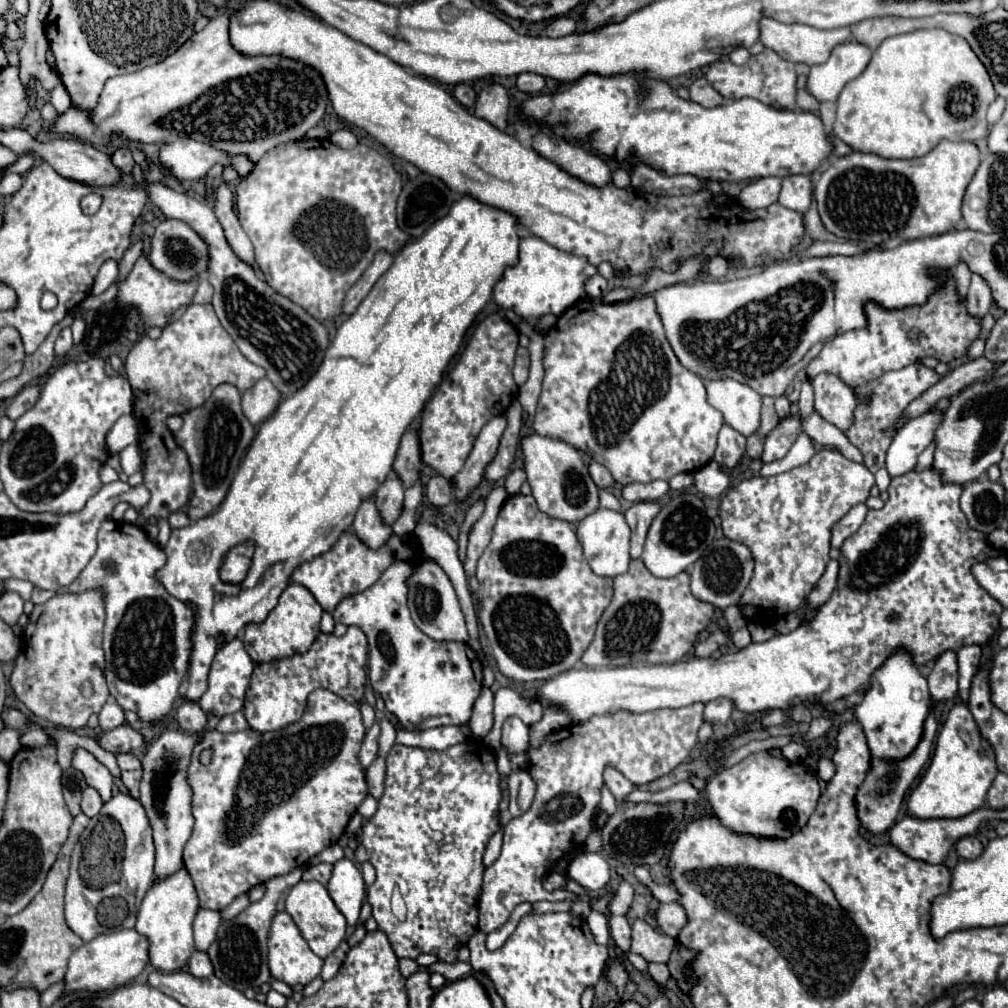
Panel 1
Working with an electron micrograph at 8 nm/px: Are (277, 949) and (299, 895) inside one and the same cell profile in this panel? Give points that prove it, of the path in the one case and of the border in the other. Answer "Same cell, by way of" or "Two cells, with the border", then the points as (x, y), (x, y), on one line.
Two cells, with the border (283, 908), (292, 916), (294, 923), (298, 926), (302, 937), (310, 946), (310, 949), (318, 957), (324, 958)

